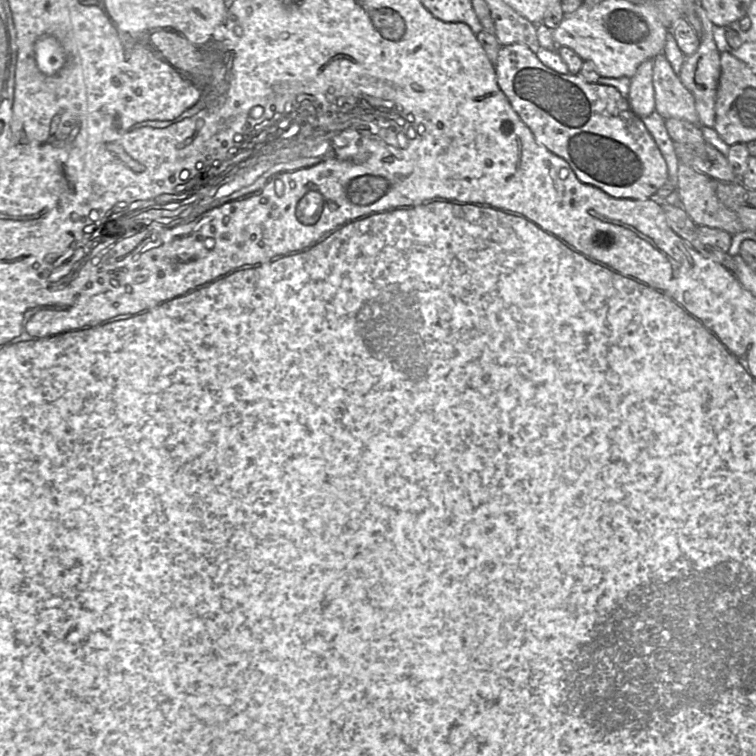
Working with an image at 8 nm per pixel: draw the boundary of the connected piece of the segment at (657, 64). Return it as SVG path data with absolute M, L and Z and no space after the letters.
M664 53L654 59L655 111L663 119L682 119L699 125L693 95L674 72Z

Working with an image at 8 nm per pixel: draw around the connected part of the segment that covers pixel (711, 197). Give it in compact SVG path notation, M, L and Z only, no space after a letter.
M679 161L676 188L679 205L697 226L720 229L733 236L745 229L737 214L718 199L718 183Z

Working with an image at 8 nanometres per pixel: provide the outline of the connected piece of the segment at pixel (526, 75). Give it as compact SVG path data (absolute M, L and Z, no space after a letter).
M516 43L500 49L495 71L499 88L538 143L564 159L580 182L618 199L656 199L657 191L668 180L666 161L642 120L631 110L628 99L616 88L589 83L580 75L560 74L545 66L528 46Z

